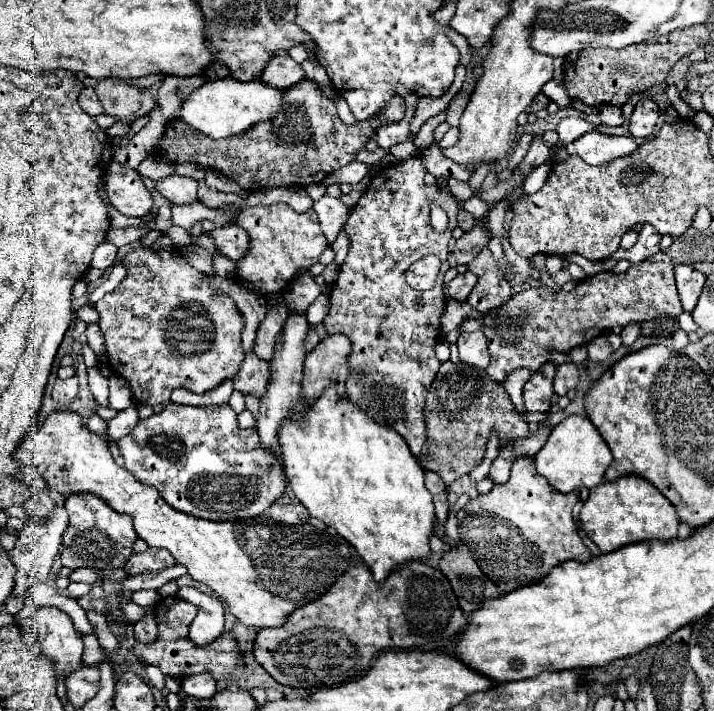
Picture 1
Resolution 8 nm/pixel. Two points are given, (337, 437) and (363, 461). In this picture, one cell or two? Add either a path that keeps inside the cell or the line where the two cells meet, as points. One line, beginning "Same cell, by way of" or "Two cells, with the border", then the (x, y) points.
Same cell, by way of (348, 448)

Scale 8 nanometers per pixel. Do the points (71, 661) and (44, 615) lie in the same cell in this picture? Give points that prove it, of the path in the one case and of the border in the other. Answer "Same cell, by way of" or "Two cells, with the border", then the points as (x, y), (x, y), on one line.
Same cell, by way of (62, 658), (55, 632)

